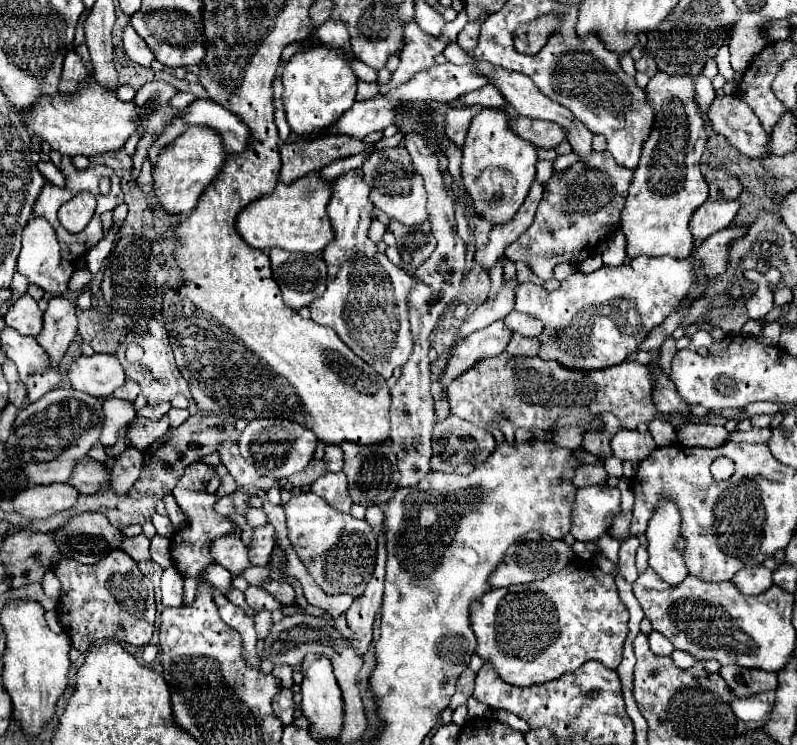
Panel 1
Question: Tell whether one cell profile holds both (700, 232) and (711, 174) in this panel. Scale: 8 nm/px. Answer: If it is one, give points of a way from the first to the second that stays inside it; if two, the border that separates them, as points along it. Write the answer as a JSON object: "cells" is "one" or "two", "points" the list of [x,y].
{"cells":"two","points":[[708,200],[738,200]]}

